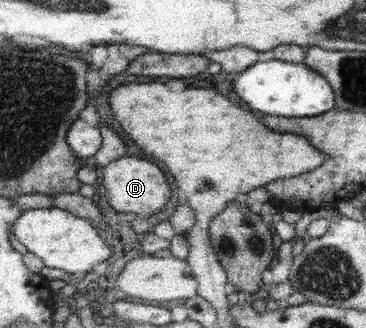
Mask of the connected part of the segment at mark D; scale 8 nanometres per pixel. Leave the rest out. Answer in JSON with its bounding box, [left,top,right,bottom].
[101,157,172,217]

